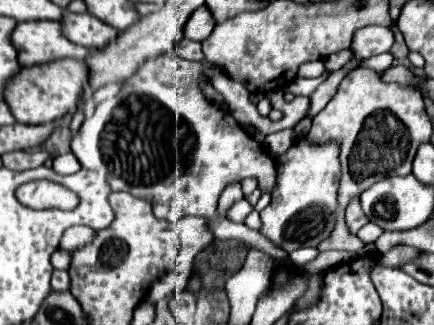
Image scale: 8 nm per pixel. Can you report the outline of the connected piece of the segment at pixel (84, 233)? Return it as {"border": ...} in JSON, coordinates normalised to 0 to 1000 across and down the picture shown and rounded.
{"border":[[[166,695],[143,726],[138,763],[147,763],[147,769],[180,769],[180,763],[207,751],[217,738],[217,726],[221,726],[221,714],[212,702],[203,702],[203,695]]]}

